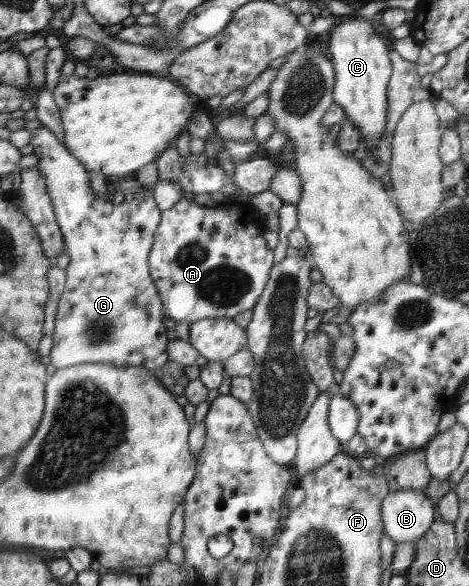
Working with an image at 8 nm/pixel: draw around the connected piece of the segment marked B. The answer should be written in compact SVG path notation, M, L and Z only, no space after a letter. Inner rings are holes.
M395 490L383 501L385 535L395 543L417 541L431 527L435 505L422 490Z

